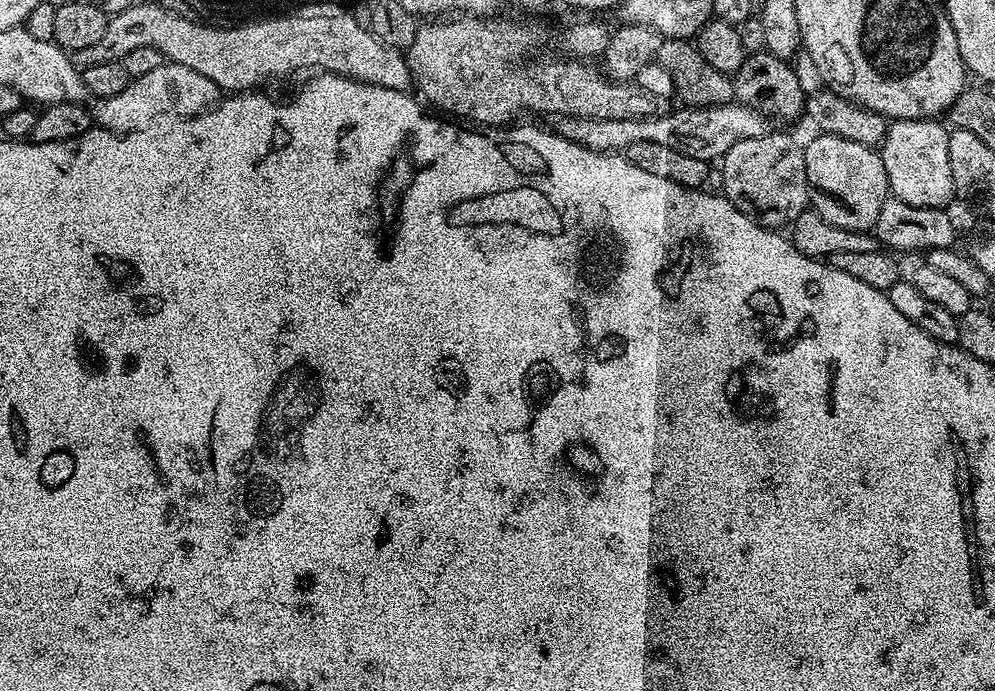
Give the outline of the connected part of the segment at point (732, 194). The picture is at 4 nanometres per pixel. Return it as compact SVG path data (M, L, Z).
M769 130L758 138L742 138L722 157L722 195L738 210L773 230L791 226L810 204L804 144L784 132Z

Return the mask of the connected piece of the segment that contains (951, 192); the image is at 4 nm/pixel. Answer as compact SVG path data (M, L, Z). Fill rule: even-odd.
M929 118L926 120L894 120L887 125L887 132L878 151L882 158L882 166L886 166L888 191L895 199L906 202L910 206L943 209L947 209L948 203L954 200L956 187L950 170L949 129L943 128L940 123L939 119Z

